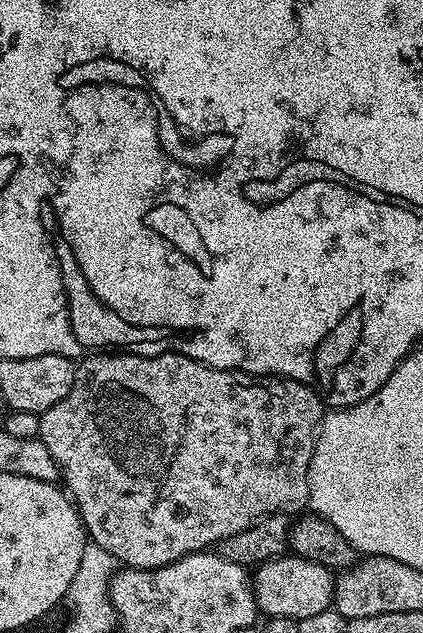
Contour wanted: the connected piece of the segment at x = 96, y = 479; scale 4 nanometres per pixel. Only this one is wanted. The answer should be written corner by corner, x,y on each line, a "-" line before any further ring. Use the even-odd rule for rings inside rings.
98,351
93,355
87,356
85,360
83,360
81,364
75,368
72,391
68,391
68,395
64,395
64,399
60,399
60,403
56,403
52,407
48,407
48,411
44,411
40,415
40,431
38,432
37,438
44,443
44,447
48,447
48,451
52,457
56,459
56,463
58,464
58,468
60,470
61,480
63,482
66,480
67,486
65,485
65,488
68,490
69,496
72,498
78,513
82,517
82,524
86,527
89,540
93,542
93,544
104,547
104,551
108,551
108,555
112,555
115,562
121,563
125,566
125,568
159,569
168,563
179,561
181,557
187,557
189,553
200,553
209,550
211,547
217,546
224,539
228,539
232,535
236,535
248,527
257,525
259,521
263,520
263,518
269,514
301,514
310,503
310,492
308,491
308,471
310,470
310,460
314,454
314,439
323,416
324,402
321,396
319,396
315,390
309,389
307,385
301,385
299,381
288,381
269,375
241,373
238,369
213,369
204,363
200,363
196,359
185,357
179,353
156,353
153,355
143,355
140,353
128,353
125,351

